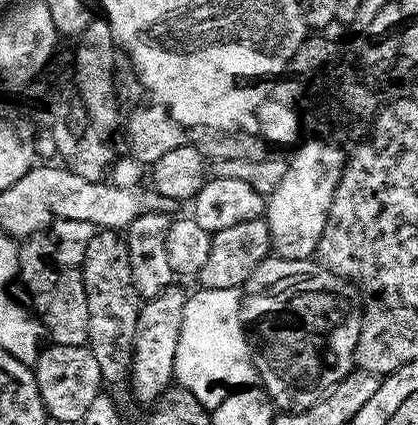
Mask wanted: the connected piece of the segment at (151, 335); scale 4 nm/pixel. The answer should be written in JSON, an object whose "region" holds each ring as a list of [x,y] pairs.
{"region":[[[171,285],[161,296],[148,298],[139,307],[135,351],[131,357],[129,383],[139,402],[154,403],[159,395],[172,383],[175,377],[177,340],[181,340],[181,320],[185,320],[185,304],[188,295]]]}

